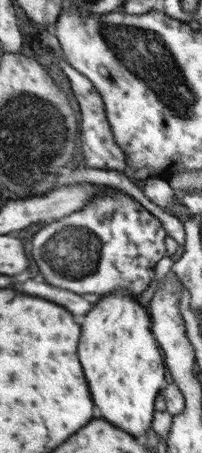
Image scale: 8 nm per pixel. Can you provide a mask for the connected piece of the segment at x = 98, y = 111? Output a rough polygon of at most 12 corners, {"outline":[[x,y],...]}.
{"outline":[[63,57],[81,116],[83,162],[127,172],[100,92]]}

